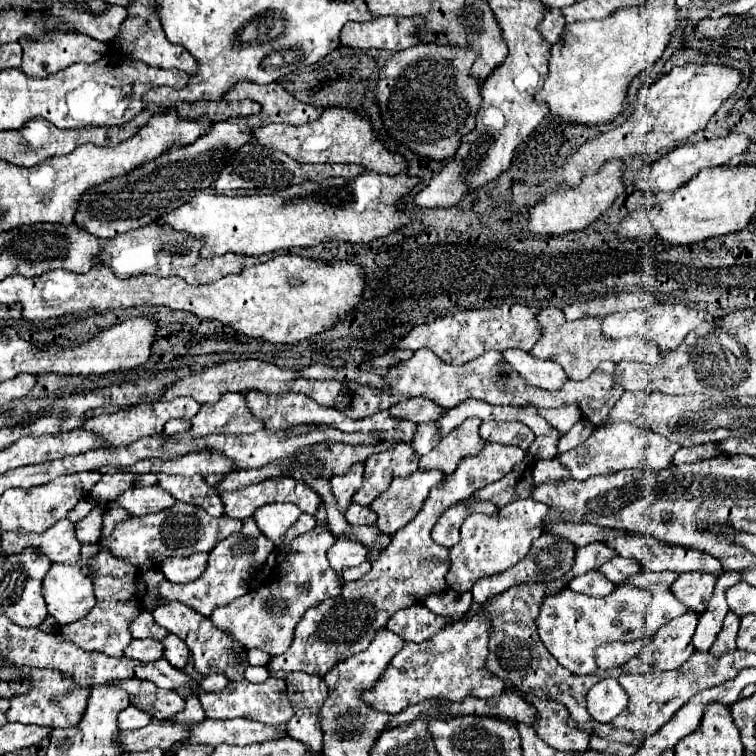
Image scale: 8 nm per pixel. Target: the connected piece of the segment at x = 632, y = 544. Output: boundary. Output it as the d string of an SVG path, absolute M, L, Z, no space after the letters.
M644 534L614 538L614 540L608 540L608 546L614 548L624 558L636 558L640 564L646 566L646 570L654 570L654 572L664 572L664 570L712 572L712 574L722 572L720 560L716 560L706 552L690 550L684 546L672 546L672 544L668 546Z

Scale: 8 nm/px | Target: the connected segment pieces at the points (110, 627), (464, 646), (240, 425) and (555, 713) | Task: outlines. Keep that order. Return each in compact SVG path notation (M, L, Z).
M100 548L100 554L94 560L94 566L98 568L98 572L94 574L96 606L92 608L92 612L86 618L82 618L74 624L60 626L58 634L62 634L66 640L78 644L84 650L96 650L96 652L104 652L108 656L120 658L120 656L124 656L124 648L132 640L130 622L142 610L142 598L136 596L138 574L132 572L132 566L124 564L124 560L116 560L116 556L112 556L112 552L108 552L108 548Z
M480 612L444 628L422 644L404 642L402 650L392 658L380 680L362 696L362 700L374 706L378 712L382 710L388 714L398 714L426 698L446 698L460 702L466 696L500 696L504 692L504 684L484 668L488 656L488 634L490 622L486 620L486 614Z
M224 394L216 404L202 404L200 412L192 418L192 426L182 434L160 434L162 440L196 440L208 434L252 434L262 430L264 424L248 412L242 394Z
M532 694L524 696L528 702L532 702L538 710L536 718L536 734L556 750L564 752L586 752L590 736L586 732L580 732L576 728L570 728L568 722L568 712L564 704L550 700L550 698L538 698Z

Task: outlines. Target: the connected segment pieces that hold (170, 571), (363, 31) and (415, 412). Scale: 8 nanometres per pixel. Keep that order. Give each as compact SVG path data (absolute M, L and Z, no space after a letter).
M192 554L188 558L166 558L164 564L160 564L162 574L168 582L184 584L196 580L206 570L208 554Z
M380 16L372 22L348 22L340 32L340 44L348 48L376 48L398 52L408 46L416 46L416 28L422 28L424 20L404 20L400 16Z
M406 398L400 404L392 406L390 412L396 418L406 418L414 424L422 424L422 422L436 422L444 410L426 398Z

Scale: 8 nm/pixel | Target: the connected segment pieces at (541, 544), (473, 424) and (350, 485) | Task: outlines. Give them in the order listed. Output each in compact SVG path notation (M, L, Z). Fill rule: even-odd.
M542 532L542 536L532 542L532 548L530 548L528 556L524 560L520 560L520 564L516 564L516 568L510 568L508 572L502 572L500 576L488 576L488 578L478 580L474 584L474 588L472 588L474 604L482 606L488 598L492 598L492 596L496 596L500 592L506 592L512 586L520 586L522 582L524 584L528 584L528 582L550 584L552 580L558 580L566 572L570 572L574 556L576 556L576 546L568 544L568 540L556 540L556 536L548 536L548 532Z
M468 418L462 426L452 430L446 438L438 442L434 450L420 458L420 470L442 470L444 474L452 474L458 462L466 456L474 456L484 448L484 440L478 434L482 420Z
M364 462L354 464L354 468L346 476L332 478L332 494L338 500L340 512L346 512L346 508L352 504L354 492L362 486L362 472L364 472Z

